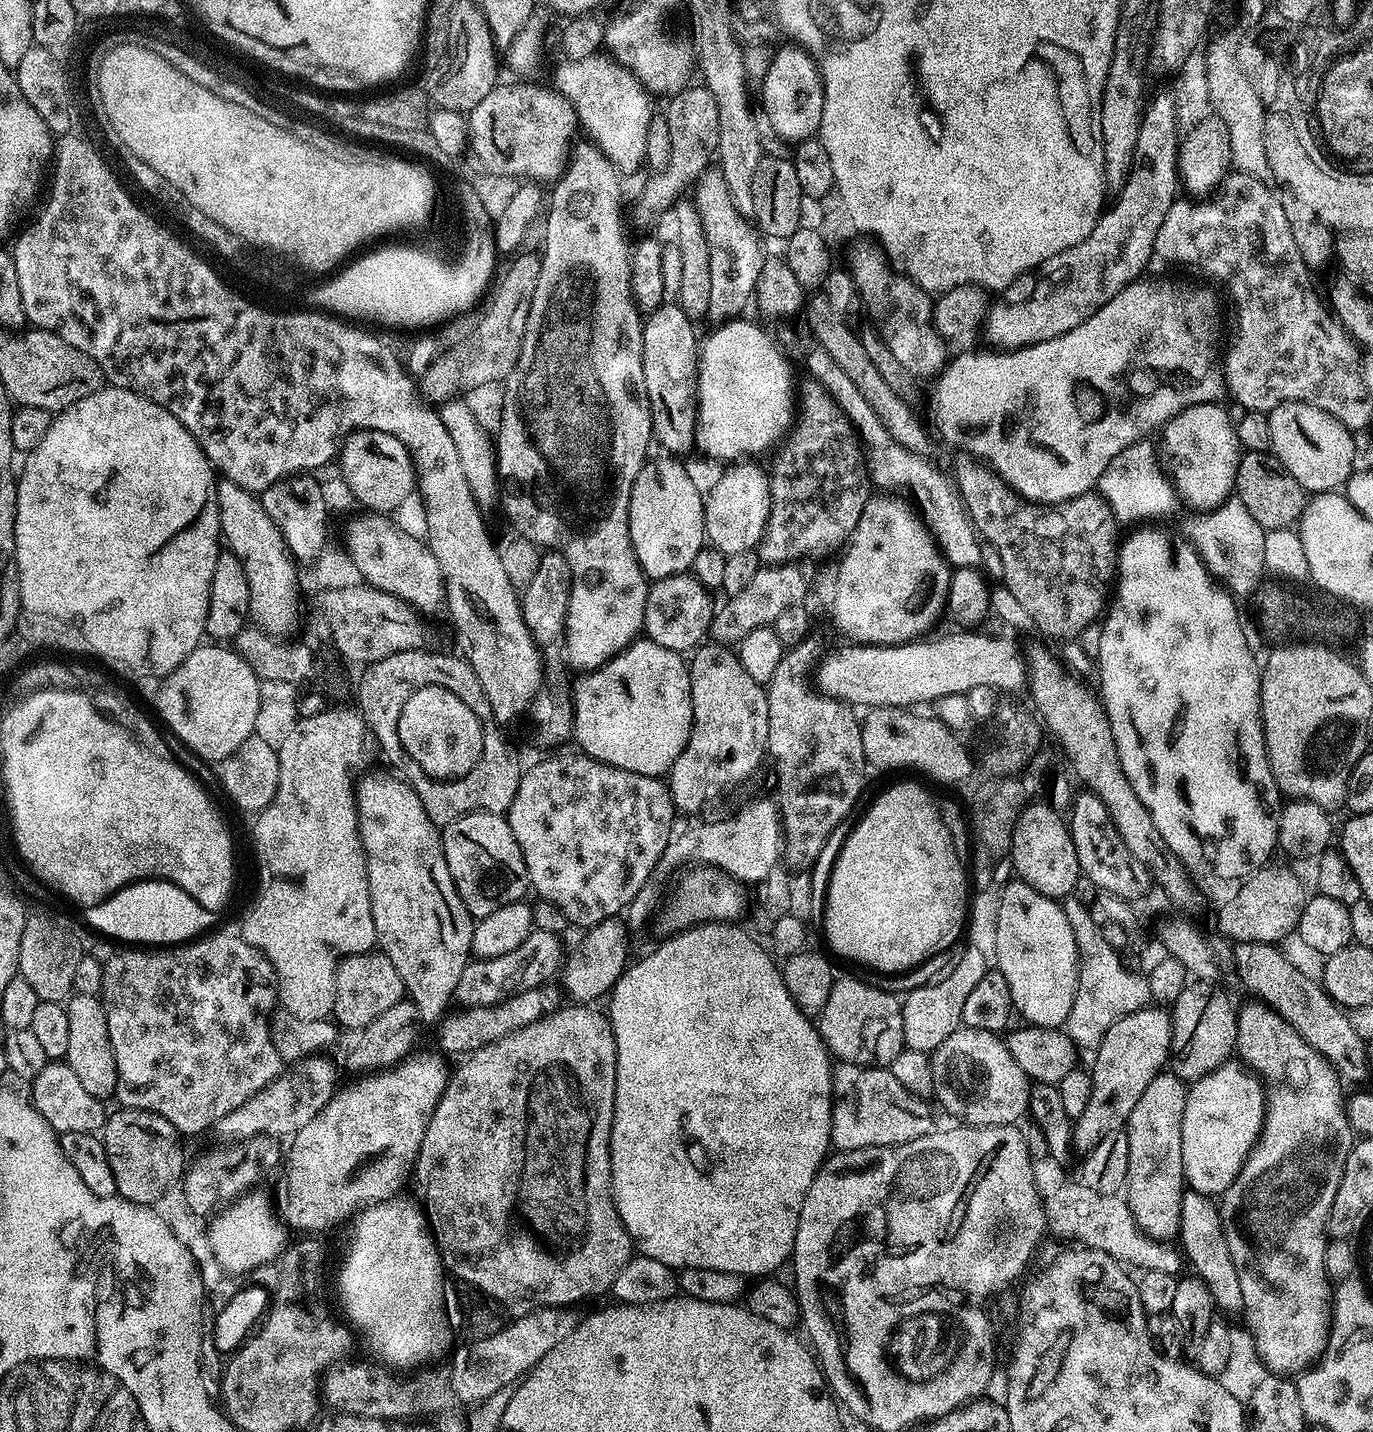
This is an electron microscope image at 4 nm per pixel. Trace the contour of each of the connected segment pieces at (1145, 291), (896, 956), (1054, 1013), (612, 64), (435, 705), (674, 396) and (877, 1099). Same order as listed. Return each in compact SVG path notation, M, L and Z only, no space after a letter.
M1146 279L1128 284L1092 317L1086 318L1068 333L1050 338L1049 341L1011 350L990 350L992 352L964 350L953 355L940 369L934 380L936 385L932 388L932 424L940 431L941 438L950 447L961 448L959 450L961 453L987 462L997 477L1025 501L1055 506L1072 500L1075 496L1083 496L1093 491L1099 485L1100 475L1104 473L1106 466L1110 466L1114 457L1122 454L1122 450L1126 450L1131 444L1137 444L1140 440L1151 437L1153 435L1151 432L1155 428L1163 429L1165 424L1179 412L1195 404L1223 401L1223 396L1226 396L1224 369L1218 352L1216 356L1216 344L1212 341L1216 324L1212 321L1212 300L1207 296L1209 293L1203 287L1172 289L1170 285L1163 284L1160 280Z
M896 784L888 788L868 808L868 813L860 820L860 825L848 836L836 865L832 868L832 877L828 880L828 905L824 908L824 936L828 944L840 956L848 960L857 960L868 968L877 968L880 972L904 972L939 952L944 952L960 934L965 931L966 921L969 913L970 901L970 876L966 871L965 861L958 854L958 850L952 841L950 830L946 830L944 819L940 816L937 801L928 797L924 788L916 784Z
M1013 879L1013 884L999 889L1000 907L997 922L997 940L994 945L994 960L998 971L1003 974L1012 995L1012 1006L1017 1013L1025 1016L1029 1025L1037 1028L1059 1029L1067 1021L1076 997L1076 979L1080 977L1080 954L1076 950L1074 930L1066 922L1063 907L1055 900L1038 894L1023 880Z
M604 52L590 55L578 60L567 59L564 65L556 72L556 84L561 96L570 101L576 112L580 126L588 132L587 136L600 152L616 168L622 176L636 173L643 167L646 159L646 138L649 122L653 116L653 107L650 108L650 94L638 76L630 68L620 63L615 57Z
M422 687L403 704L398 722L403 753L435 780L467 777L483 752L483 730L476 712L444 687Z
M665 302L660 307L655 308L652 312L647 313L646 319L643 321L644 333L642 334L642 372L646 374L646 390L648 391L648 401L652 407L652 433L657 445L661 444L665 448L665 453L680 454L676 452L693 451L693 443L695 440L696 430L696 414L697 414L697 359L698 359L698 336L696 340L697 325L690 319L687 314L680 308L679 303Z
M837 1063L832 1070L832 1144L839 1151L887 1148L914 1142L937 1131L932 1108L923 1096L915 1096L884 1066Z

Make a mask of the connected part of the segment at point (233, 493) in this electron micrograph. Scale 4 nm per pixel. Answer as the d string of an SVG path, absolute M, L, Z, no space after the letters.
M223 478L216 481L220 531L227 547L244 561L246 582L250 586L248 615L255 627L263 628L269 634L288 634L296 624L296 599L302 596L297 585L297 566L289 556L285 533L271 521L260 504L257 493L247 492L233 480Z

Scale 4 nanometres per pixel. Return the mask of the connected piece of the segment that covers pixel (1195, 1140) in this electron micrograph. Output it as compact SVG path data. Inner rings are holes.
M1243 1063L1223 1064L1201 1080L1191 1081L1185 1098L1181 1132L1187 1187L1213 1198L1223 1194L1236 1180L1236 1175L1256 1147L1264 1131L1265 1117L1265 1085L1261 1077L1249 1071Z

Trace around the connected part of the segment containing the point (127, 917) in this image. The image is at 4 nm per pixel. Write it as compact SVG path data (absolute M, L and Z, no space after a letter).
M142 880L87 909L88 924L116 940L133 940L136 946L179 946L213 927L214 914L177 884L166 880Z

